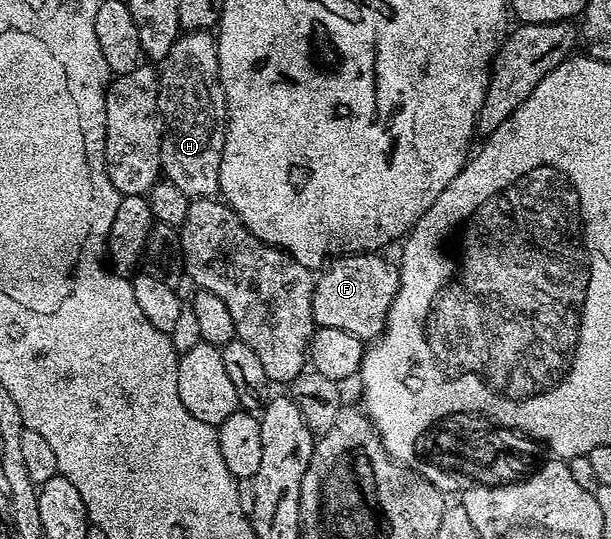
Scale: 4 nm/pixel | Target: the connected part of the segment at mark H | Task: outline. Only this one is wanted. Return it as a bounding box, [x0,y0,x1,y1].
[158,31,226,199]

